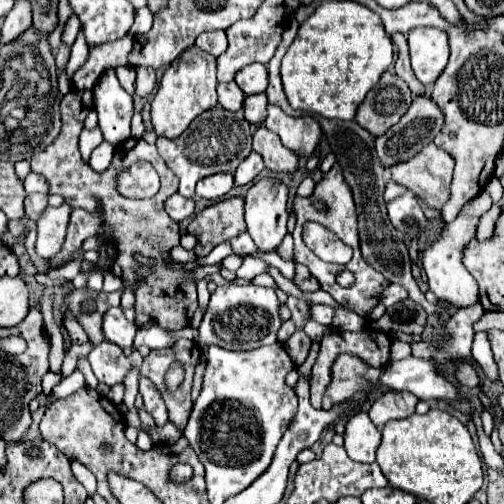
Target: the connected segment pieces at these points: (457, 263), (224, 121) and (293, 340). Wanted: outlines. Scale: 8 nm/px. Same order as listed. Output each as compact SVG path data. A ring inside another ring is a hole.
M482 190L482 194L478 198L472 198L470 202L466 202L466 206L462 206L458 216L452 222L446 224L446 228L438 236L438 240L426 244L426 248L422 250L422 266L424 266L426 276L428 276L428 288L438 300L448 302L448 304L452 304L456 308L466 308L466 306L472 306L474 302L478 302L478 284L474 282L474 276L466 270L466 266L462 262L462 248L464 248L462 242L470 242L470 240L476 238L480 218L490 208L492 208L490 192Z
M220 106L200 114L182 136L176 140L158 138L156 140L158 154L164 158L166 166L178 176L180 180L180 194L184 198L194 196L194 186L198 180L218 174L218 172L236 172L238 164L248 158L252 152L252 130L242 112L228 112Z
M296 330L286 342L284 342L284 346L286 346L286 350L288 350L288 354L290 354L290 358L292 358L292 362L296 364L296 366L300 366L304 360L306 360L306 356L308 356L308 350L310 350L310 338L302 332L302 330Z

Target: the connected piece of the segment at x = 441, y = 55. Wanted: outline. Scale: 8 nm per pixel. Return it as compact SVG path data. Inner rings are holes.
M414 28L408 34L408 46L416 78L430 86L448 64L450 48L446 32L440 28Z

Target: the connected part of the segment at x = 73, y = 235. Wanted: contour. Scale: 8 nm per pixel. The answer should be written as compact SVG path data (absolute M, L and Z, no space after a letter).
M72 210L64 246L62 246L62 250L60 250L56 256L52 256L52 258L48 260L50 266L52 266L52 268L60 268L60 266L64 266L66 262L70 262L70 260L72 260L72 254L80 248L80 244L82 244L86 238L98 236L100 224L102 224L102 222L98 222L98 214L90 214L90 212L86 212L86 210Z

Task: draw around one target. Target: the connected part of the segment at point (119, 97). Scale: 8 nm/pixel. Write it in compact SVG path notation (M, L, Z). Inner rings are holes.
M106 68L92 88L94 108L98 112L104 140L120 144L130 138L130 120L134 114L132 96L120 86L114 68Z

